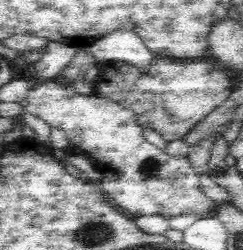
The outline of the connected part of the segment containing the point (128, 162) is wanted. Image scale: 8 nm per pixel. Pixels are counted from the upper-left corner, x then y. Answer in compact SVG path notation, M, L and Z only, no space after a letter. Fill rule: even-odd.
M62 80L35 82L27 95L23 110L39 116L50 127L63 129L75 152L85 156L103 174L103 178L97 182L96 186L118 209L129 216L161 215L165 218L173 218L173 216L191 214L191 212L203 218L214 216L217 202L209 199L205 191L201 189L199 173L191 167L187 156L167 154L163 149L147 142L142 131L143 126L138 123L138 118L135 118L136 114L132 110L95 94L75 94L72 90L65 88Z

